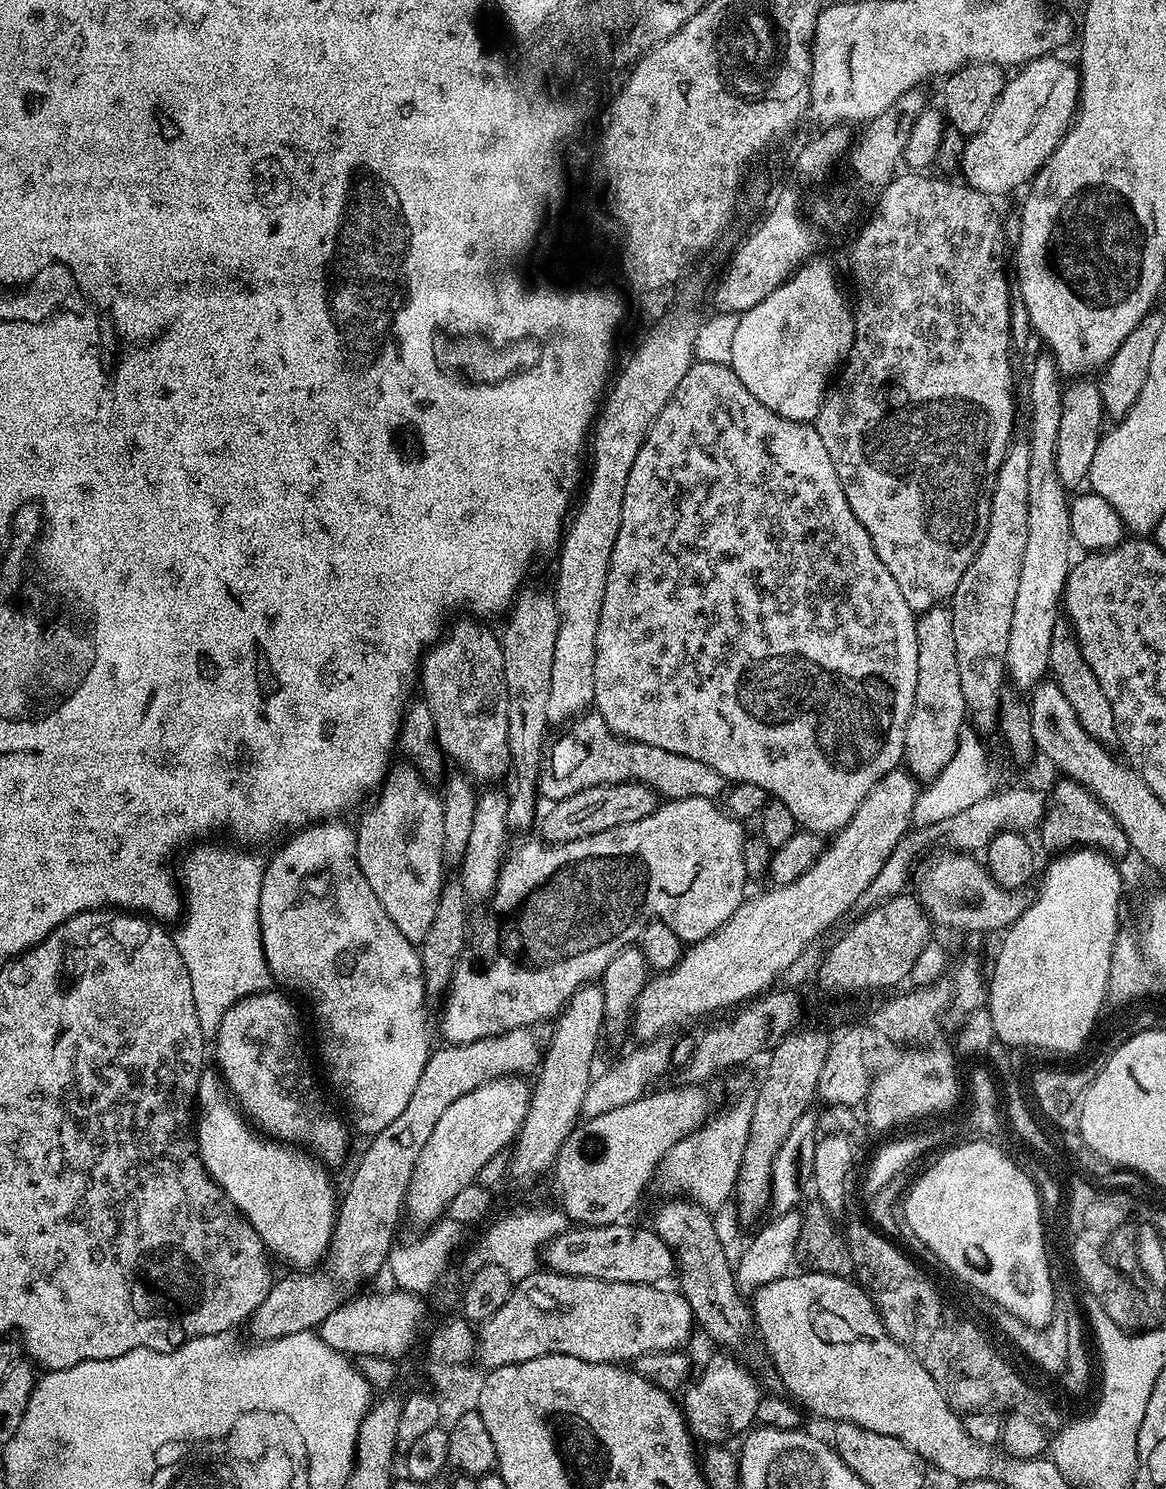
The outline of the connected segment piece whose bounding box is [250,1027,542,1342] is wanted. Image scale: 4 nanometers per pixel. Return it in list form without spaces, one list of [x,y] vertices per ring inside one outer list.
[[[522,1027],[504,1032],[501,1036],[482,1038],[469,1044],[445,1043],[431,1053],[422,1070],[422,1078],[418,1078],[418,1086],[414,1086],[414,1094],[410,1094],[410,1103],[402,1109],[402,1114],[386,1126],[376,1136],[367,1141],[368,1149],[359,1153],[358,1170],[348,1188],[343,1189],[342,1199],[338,1204],[336,1229],[332,1232],[332,1243],[328,1246],[328,1255],[322,1261],[321,1270],[296,1270],[293,1276],[284,1276],[273,1283],[270,1294],[266,1294],[266,1302],[258,1306],[255,1316],[250,1321],[252,1332],[257,1341],[277,1340],[283,1336],[298,1332],[310,1332],[319,1329],[324,1319],[329,1318],[334,1310],[345,1304],[349,1298],[355,1297],[359,1284],[364,1284],[379,1268],[388,1263],[388,1252],[397,1239],[396,1227],[400,1224],[400,1216],[405,1215],[404,1199],[410,1186],[410,1178],[414,1174],[414,1166],[418,1162],[418,1154],[422,1154],[430,1134],[434,1134],[434,1126],[446,1114],[450,1102],[458,1102],[462,1094],[470,1094],[478,1086],[488,1080],[496,1080],[500,1076],[520,1076],[524,1072],[535,1073],[542,1063],[542,1044],[536,1041],[535,1031],[531,1027]]]

